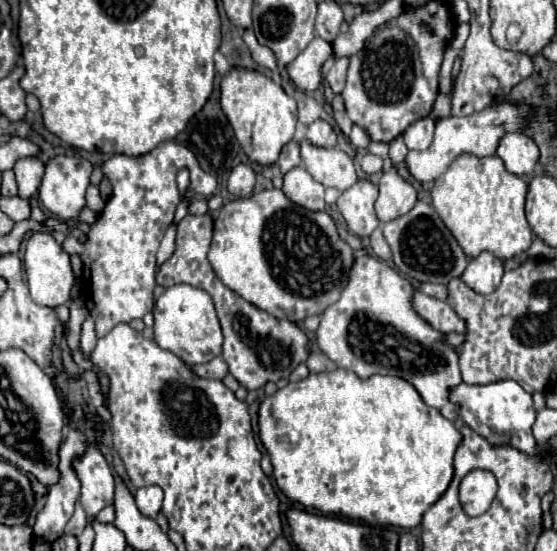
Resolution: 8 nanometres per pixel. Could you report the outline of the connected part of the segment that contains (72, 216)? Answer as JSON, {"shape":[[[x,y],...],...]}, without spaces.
{"shape":[[[55,156],[45,166],[39,198],[49,214],[59,220],[77,220],[85,206],[85,190],[89,186],[91,162],[85,158]]]}

